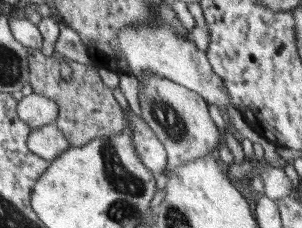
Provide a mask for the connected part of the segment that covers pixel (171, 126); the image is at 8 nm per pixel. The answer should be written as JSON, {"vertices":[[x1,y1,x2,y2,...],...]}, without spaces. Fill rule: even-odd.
{"vertices":[[154,73,139,76,139,106,143,120,153,129,163,143,168,156,168,166,175,167,214,154,221,142,222,132,209,115,206,101,196,92]]}

